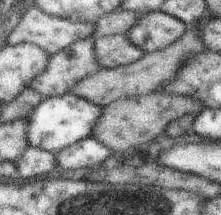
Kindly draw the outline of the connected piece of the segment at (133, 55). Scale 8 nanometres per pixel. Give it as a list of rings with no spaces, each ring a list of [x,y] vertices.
[[[125,34],[99,37],[94,41],[95,59],[101,68],[130,65],[143,57],[144,52],[131,45]]]

